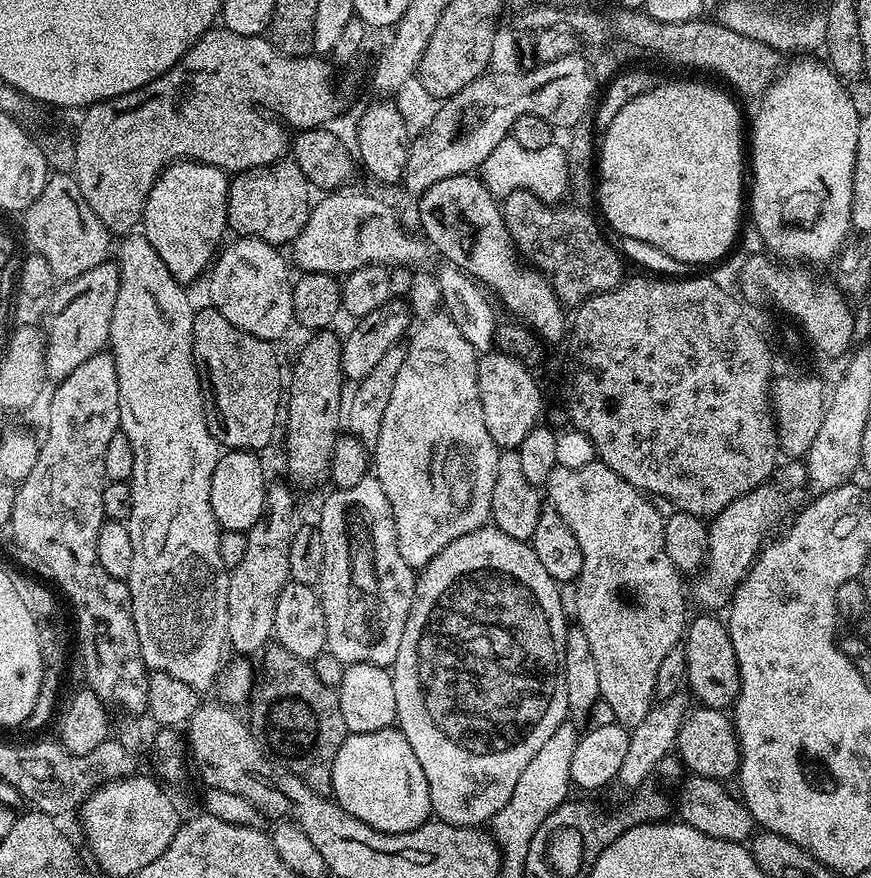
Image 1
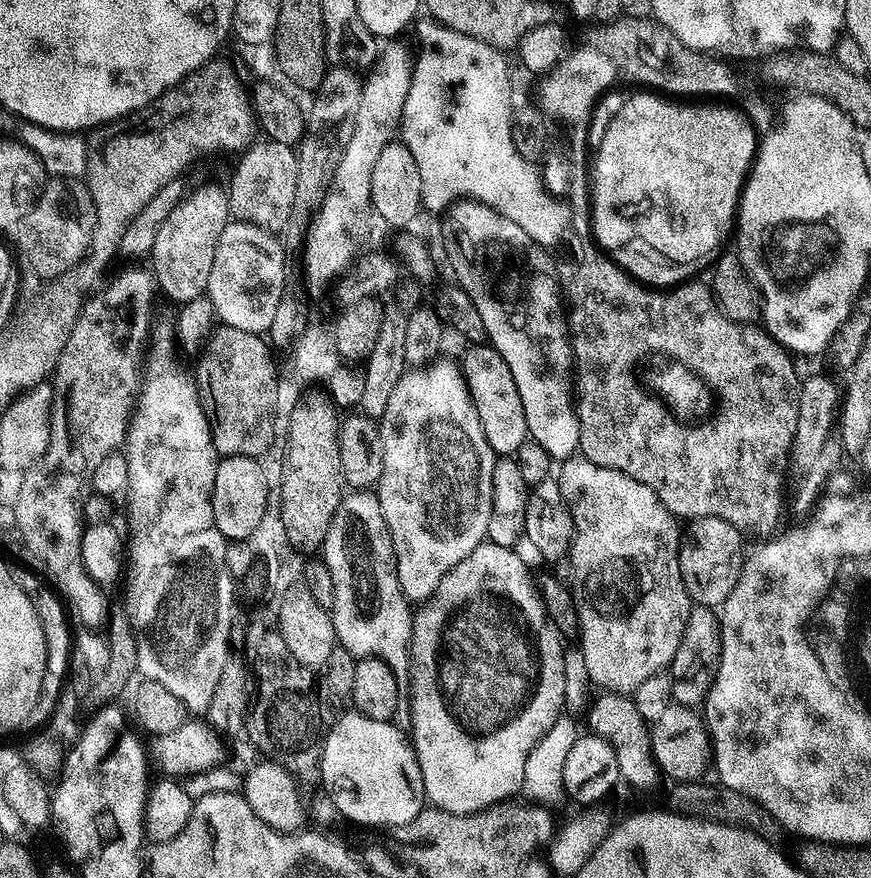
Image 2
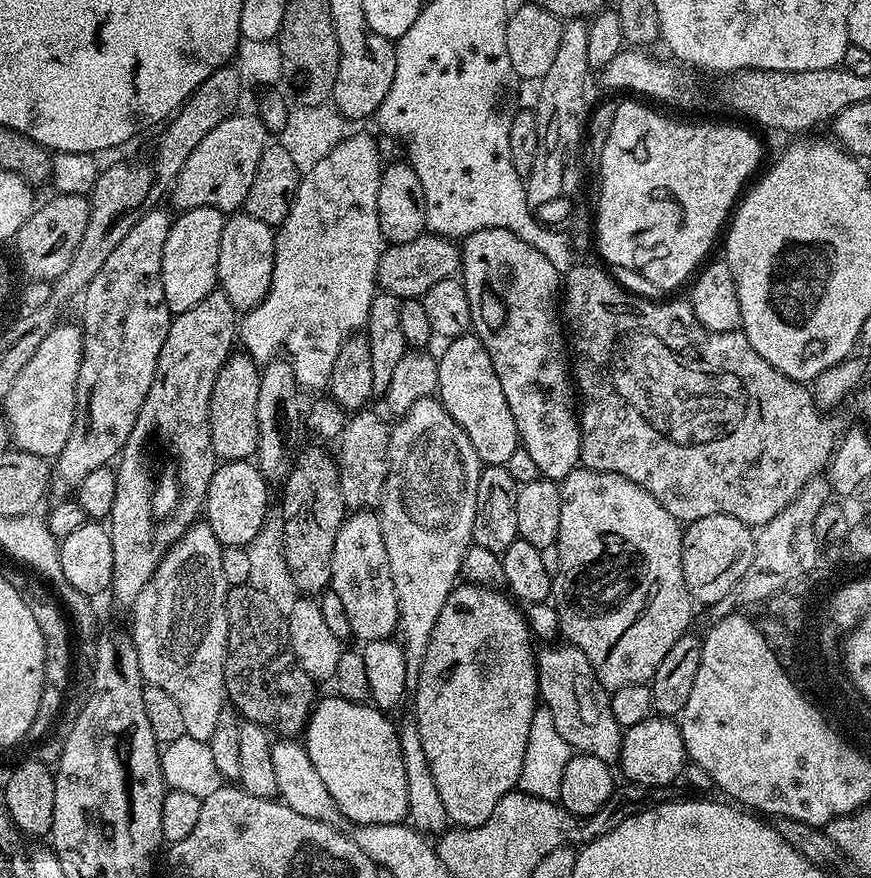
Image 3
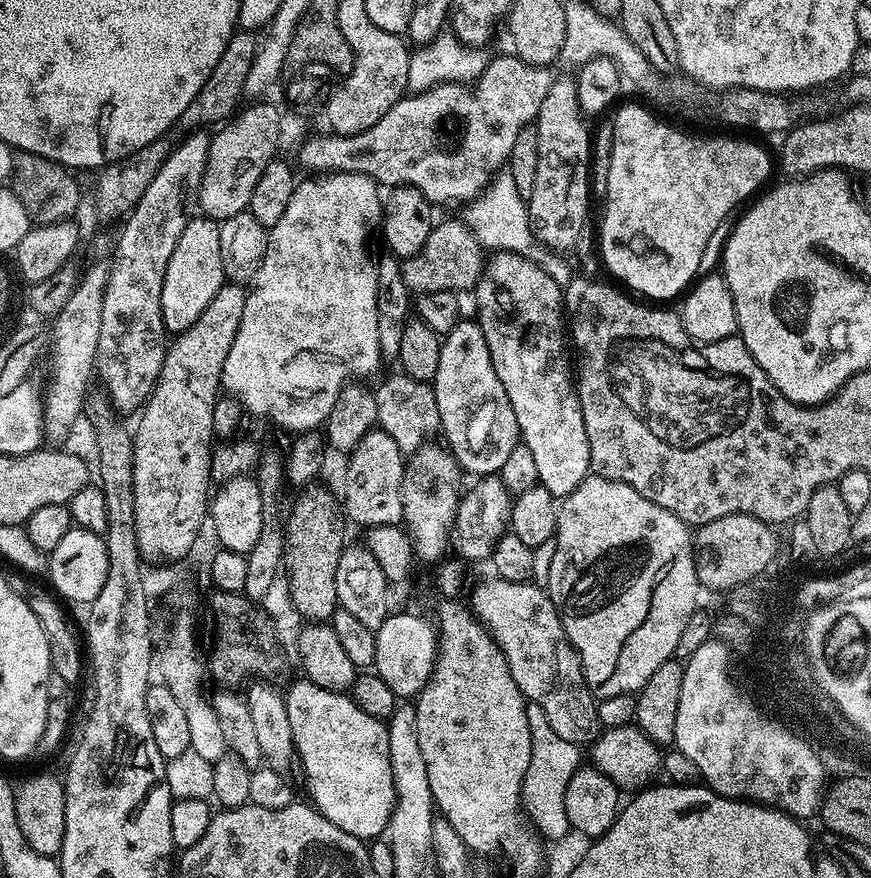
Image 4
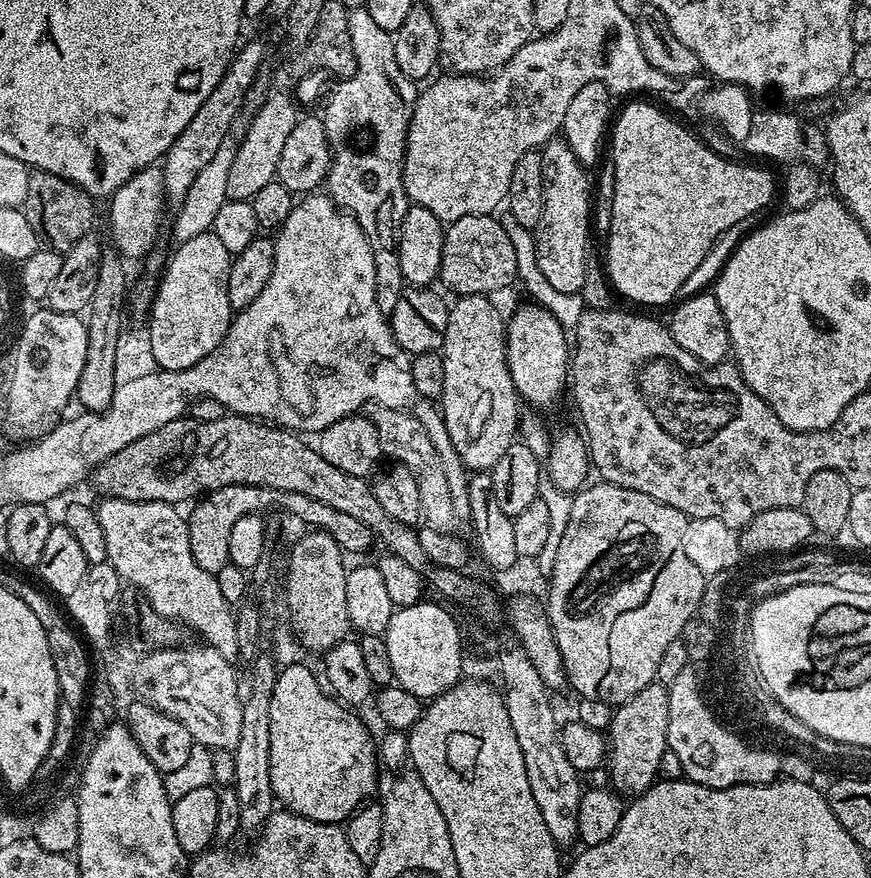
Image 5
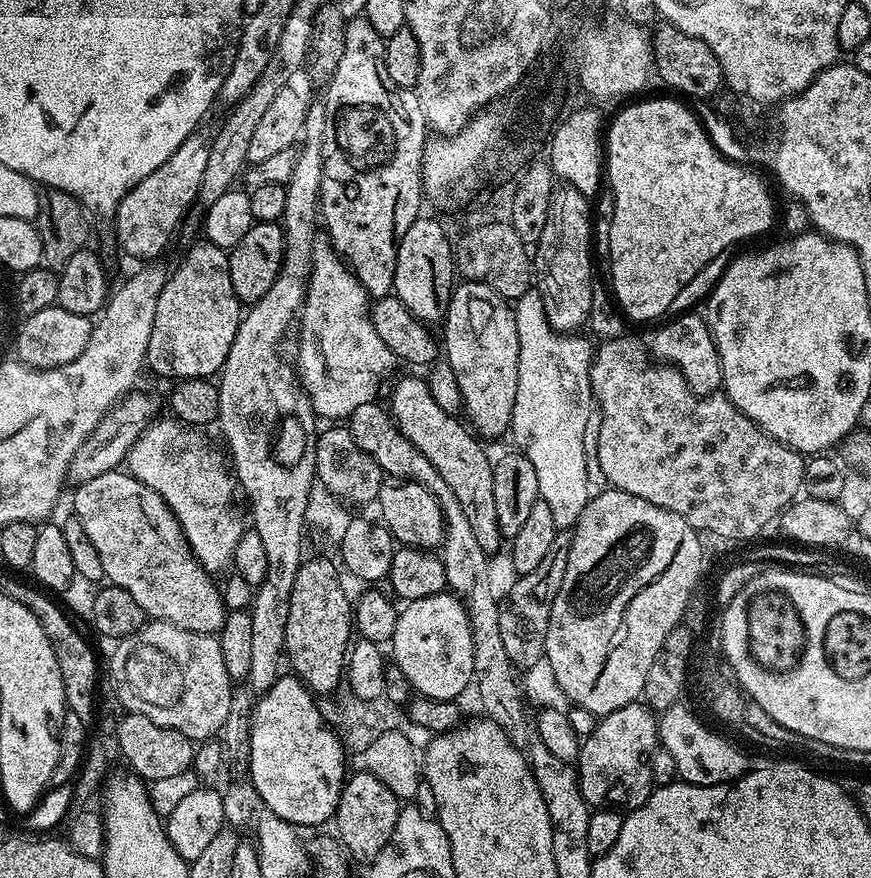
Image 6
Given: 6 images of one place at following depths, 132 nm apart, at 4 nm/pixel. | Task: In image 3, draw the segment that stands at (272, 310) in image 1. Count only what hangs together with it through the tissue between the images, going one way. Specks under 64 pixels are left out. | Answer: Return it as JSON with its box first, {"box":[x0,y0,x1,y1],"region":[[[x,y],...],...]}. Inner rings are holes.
{"box":[216,214,276,310],"region":[[[232,214],[225,219],[216,279],[219,291],[224,292],[238,310],[257,308],[266,298],[274,274],[275,249],[276,232],[273,225],[247,214]]]}

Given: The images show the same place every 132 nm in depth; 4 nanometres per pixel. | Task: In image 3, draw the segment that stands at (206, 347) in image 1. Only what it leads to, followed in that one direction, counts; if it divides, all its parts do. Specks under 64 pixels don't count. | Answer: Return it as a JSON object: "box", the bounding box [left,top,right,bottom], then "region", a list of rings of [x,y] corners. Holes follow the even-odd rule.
{"box":[210,354,261,461],"region":[[[233,354],[224,363],[222,370],[218,370],[218,378],[214,378],[214,390],[210,394],[210,438],[214,454],[221,461],[248,460],[257,455],[260,447],[258,394],[261,369],[261,365],[251,356]]]}

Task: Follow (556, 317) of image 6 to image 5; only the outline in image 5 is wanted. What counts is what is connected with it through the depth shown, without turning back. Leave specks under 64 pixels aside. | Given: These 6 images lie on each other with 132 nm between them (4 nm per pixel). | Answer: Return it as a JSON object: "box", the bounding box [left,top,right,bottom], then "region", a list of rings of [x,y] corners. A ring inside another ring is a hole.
{"box":[534,138,594,293],"region":[[[553,138],[540,152],[542,158],[542,182],[544,183],[544,205],[542,218],[534,229],[538,270],[559,292],[579,293],[586,282],[588,236],[592,232],[592,205],[594,188],[588,184],[585,165],[574,158],[574,150],[563,138]]]}

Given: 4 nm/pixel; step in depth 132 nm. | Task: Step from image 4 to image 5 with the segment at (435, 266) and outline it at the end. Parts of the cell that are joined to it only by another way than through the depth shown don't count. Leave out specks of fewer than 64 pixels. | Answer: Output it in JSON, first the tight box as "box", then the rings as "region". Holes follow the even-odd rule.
{"box":[439,215,518,296],"region":[[[495,215],[467,216],[451,221],[447,225],[442,246],[442,262],[440,263],[439,283],[444,283],[450,291],[461,296],[488,296],[492,292],[500,292],[513,283],[517,283],[516,267],[518,258],[514,258],[514,246],[510,243],[510,234],[506,234],[503,223]]]}

